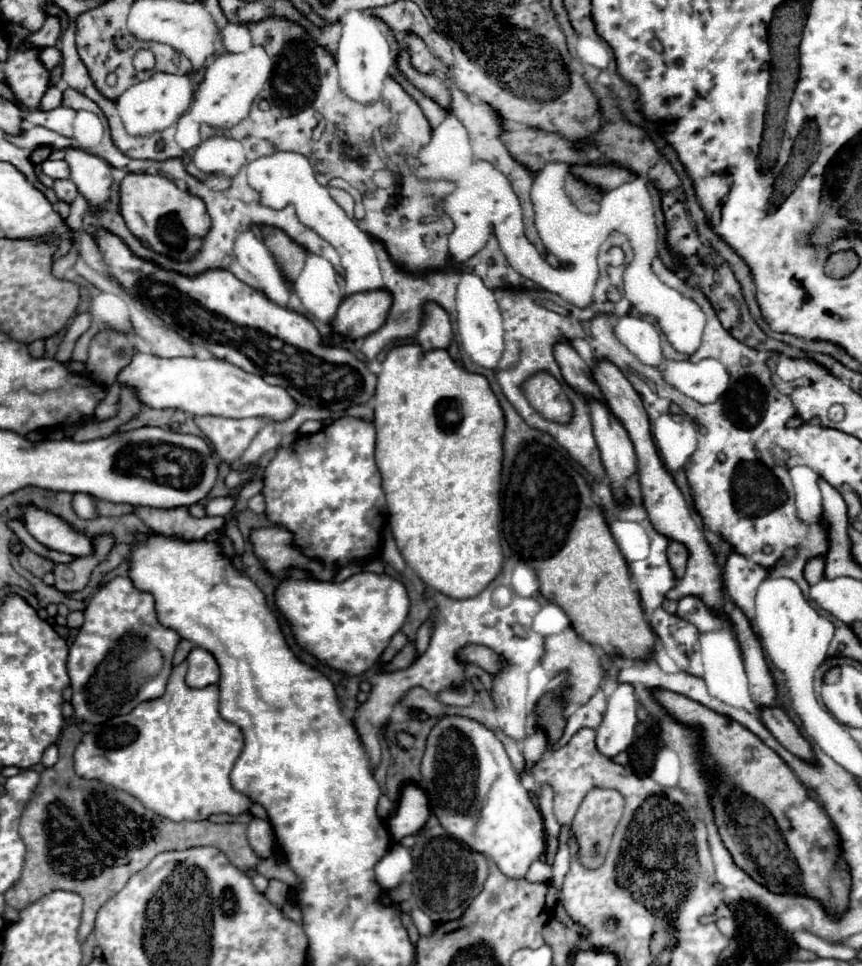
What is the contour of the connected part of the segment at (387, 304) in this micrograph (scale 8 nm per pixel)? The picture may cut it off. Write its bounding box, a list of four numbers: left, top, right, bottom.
[334,291,392,341]

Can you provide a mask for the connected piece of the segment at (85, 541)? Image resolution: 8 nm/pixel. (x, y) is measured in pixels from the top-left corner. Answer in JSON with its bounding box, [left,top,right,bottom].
[24,507,92,557]

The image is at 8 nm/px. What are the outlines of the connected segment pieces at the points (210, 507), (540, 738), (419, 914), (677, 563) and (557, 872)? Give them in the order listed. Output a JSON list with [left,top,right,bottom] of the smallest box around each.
[[204,497,234,517],[522,727,546,771],[410,909,434,935],[666,541,688,579],[554,829,570,887]]

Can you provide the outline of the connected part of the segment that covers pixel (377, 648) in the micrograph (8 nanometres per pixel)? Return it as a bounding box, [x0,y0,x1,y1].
[276,569,408,675]

